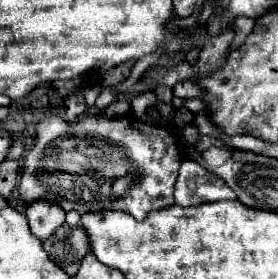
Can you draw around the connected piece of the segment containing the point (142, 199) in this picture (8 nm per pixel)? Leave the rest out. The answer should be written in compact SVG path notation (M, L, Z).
M87 112L87 116L83 116L79 122L71 122L71 124L63 122L57 114L51 114L37 124L35 146L27 150L25 154L25 164L29 164L29 168L21 174L21 180L19 180L19 200L33 202L37 198L45 198L45 186L37 182L37 166L41 166L41 154L45 154L45 146L49 146L53 138L61 138L61 134L79 138L88 136L109 139L111 144L119 144L119 146L125 146L125 150L129 150L129 158L133 158L133 166L137 166L137 174L141 174L141 178L133 182L133 190L129 190L125 198L109 198L109 202L101 202L101 206L113 206L113 210L129 212L131 216L135 216L136 220L143 221L151 210L167 208L173 204L173 186L177 180L177 170L181 166L181 152L179 152L179 146L175 144L173 134L163 126L149 126L145 122L127 120L127 118L113 120L113 118L103 118L91 112Z

